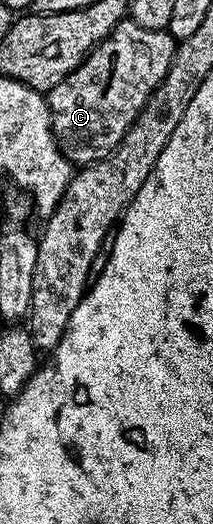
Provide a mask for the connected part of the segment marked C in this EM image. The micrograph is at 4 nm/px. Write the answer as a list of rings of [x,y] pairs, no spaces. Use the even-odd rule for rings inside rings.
[[[131,18],[123,19],[95,48],[87,55],[87,60],[73,73],[61,81],[52,91],[46,92],[45,98],[51,110],[51,124],[55,130],[55,140],[63,151],[65,158],[73,165],[96,163],[109,157],[117,149],[117,145],[125,137],[127,128],[137,121],[141,109],[149,101],[149,97],[161,85],[161,81],[169,73],[171,62],[175,56],[177,41],[168,31],[143,29]]]

